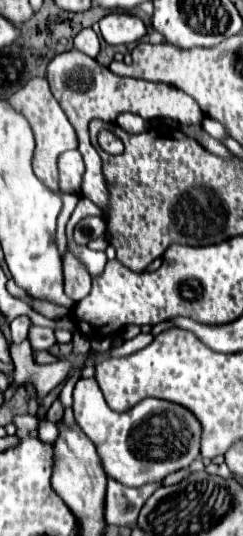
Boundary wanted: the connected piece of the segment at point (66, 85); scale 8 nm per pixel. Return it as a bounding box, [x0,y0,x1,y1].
[48,50,204,220]

